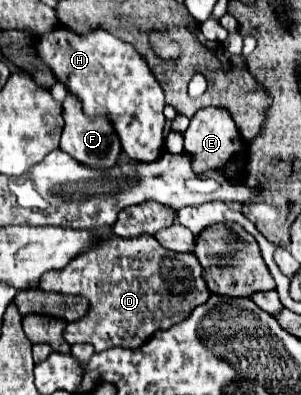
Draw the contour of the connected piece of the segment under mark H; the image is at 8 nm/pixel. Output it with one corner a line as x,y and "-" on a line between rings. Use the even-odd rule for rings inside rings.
53,28
35,42
39,58
53,70
55,78
65,84
75,96
81,98
89,116
109,114
123,152
137,162
155,162
163,154
163,104
165,96
151,74
145,60
135,52
131,44
121,42
105,30
93,30
91,34
77,34
69,28

